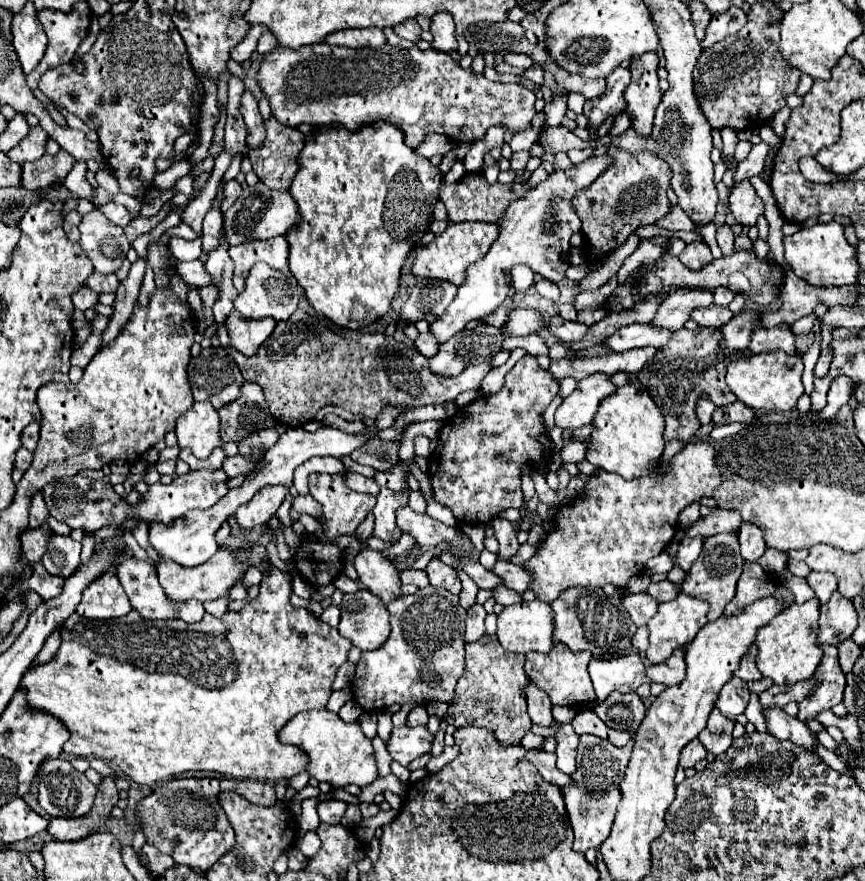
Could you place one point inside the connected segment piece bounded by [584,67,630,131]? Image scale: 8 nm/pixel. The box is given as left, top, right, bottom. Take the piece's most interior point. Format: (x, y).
(597, 110)

